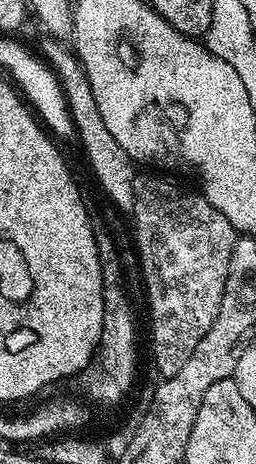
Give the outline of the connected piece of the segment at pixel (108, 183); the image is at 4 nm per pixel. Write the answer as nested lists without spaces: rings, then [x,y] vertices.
[[[48,40],[42,51],[44,62],[51,67],[53,73],[59,78],[60,85],[64,90],[65,100],[68,102],[68,110],[72,114],[73,124],[79,134],[79,145],[84,145],[84,154],[92,165],[92,174],[100,181],[102,189],[108,193],[108,198],[116,206],[121,206],[124,212],[132,209],[132,193],[134,192],[134,180],[137,171],[134,167],[133,158],[125,152],[122,144],[110,136],[110,128],[102,121],[102,112],[98,112],[98,104],[94,104],[94,92],[90,92],[88,77],[80,67],[80,60],[71,49],[68,50],[63,41]]]

